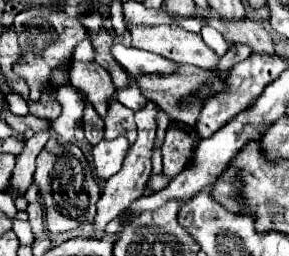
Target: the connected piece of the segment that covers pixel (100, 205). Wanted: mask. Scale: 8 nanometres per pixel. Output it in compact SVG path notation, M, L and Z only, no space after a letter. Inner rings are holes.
M149 101L149 105L145 105L145 109L135 111L137 139L129 147L129 153L123 161L121 171L117 171L113 177L109 177L105 181L105 189L101 193L101 199L97 201L97 217L95 217L97 231L103 231L109 221L119 217L123 213L123 209L129 207L131 201L139 199L145 193L145 185L147 185L149 175L151 175L151 147L153 147L153 141L155 141L155 131L157 131L157 115L159 115L159 107L153 101Z

